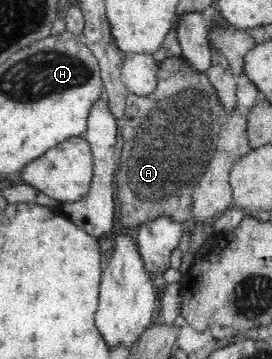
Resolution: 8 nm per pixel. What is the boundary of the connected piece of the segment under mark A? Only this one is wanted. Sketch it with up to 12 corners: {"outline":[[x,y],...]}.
{"outline":[[162,61],[127,95],[116,233],[184,222],[228,112]]}

